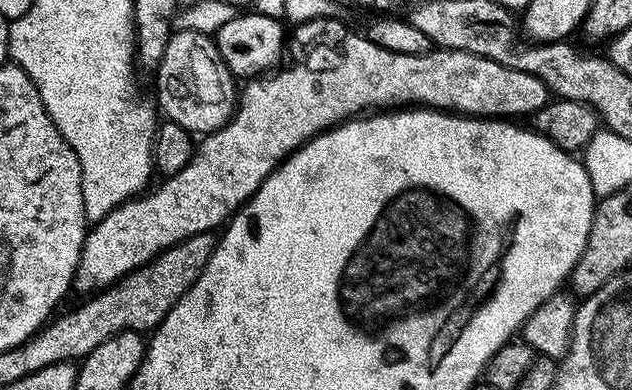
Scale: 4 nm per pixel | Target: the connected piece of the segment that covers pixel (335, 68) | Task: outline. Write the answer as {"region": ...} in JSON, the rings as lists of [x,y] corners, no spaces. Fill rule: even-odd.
{"region":[[[328,16],[325,18],[314,18],[308,22],[298,23],[294,27],[295,39],[292,40],[291,46],[295,49],[295,63],[292,66],[287,66],[284,70],[276,69],[274,73],[267,72],[262,76],[252,77],[247,87],[243,90],[243,95],[240,93],[237,98],[237,105],[231,119],[220,130],[214,130],[211,134],[202,135],[198,139],[197,145],[194,147],[189,164],[185,164],[185,168],[181,168],[181,172],[164,177],[163,183],[154,190],[148,189],[146,192],[130,198],[128,202],[123,202],[117,208],[113,208],[113,212],[109,212],[104,216],[100,222],[94,223],[88,229],[87,238],[83,242],[81,248],[81,256],[79,263],[75,269],[75,281],[73,283],[74,289],[80,290],[83,296],[90,295],[92,292],[107,289],[112,286],[114,282],[124,278],[127,274],[132,274],[137,268],[147,265],[153,259],[162,254],[163,251],[169,249],[171,246],[177,246],[184,242],[186,238],[191,238],[195,234],[209,234],[218,231],[234,215],[235,211],[240,206],[245,205],[249,199],[257,192],[257,188],[261,188],[261,184],[265,181],[282,162],[295,150],[300,150],[306,142],[318,136],[318,134],[325,134],[328,130],[332,130],[335,126],[341,125],[343,122],[350,122],[356,116],[366,115],[368,112],[387,112],[392,108],[426,108],[428,110],[445,110],[452,114],[466,114],[473,118],[502,118],[504,120],[519,120],[524,116],[536,114],[541,108],[545,108],[549,101],[549,91],[547,85],[541,80],[537,80],[537,76],[529,76],[529,72],[521,72],[517,68],[509,68],[505,64],[501,64],[492,58],[485,56],[477,56],[473,52],[461,52],[460,50],[441,50],[432,48],[423,54],[414,54],[413,56],[405,56],[401,52],[389,52],[389,48],[381,48],[381,44],[373,44],[373,40],[367,38],[366,33],[355,30],[350,30],[343,22],[338,22],[335,16]]]}

